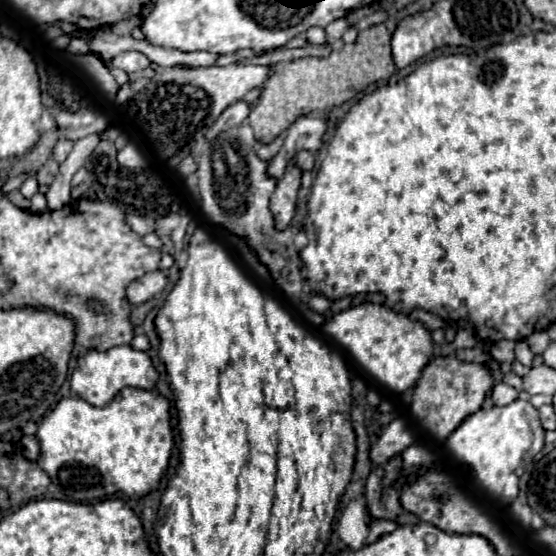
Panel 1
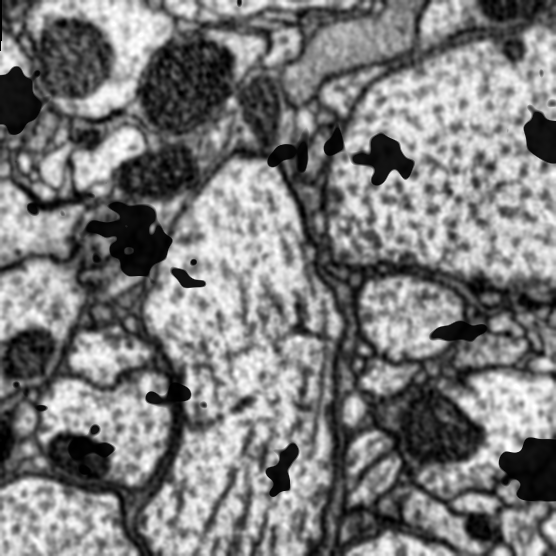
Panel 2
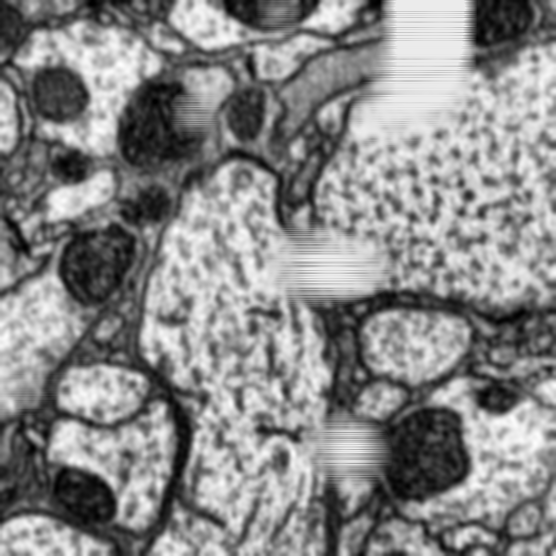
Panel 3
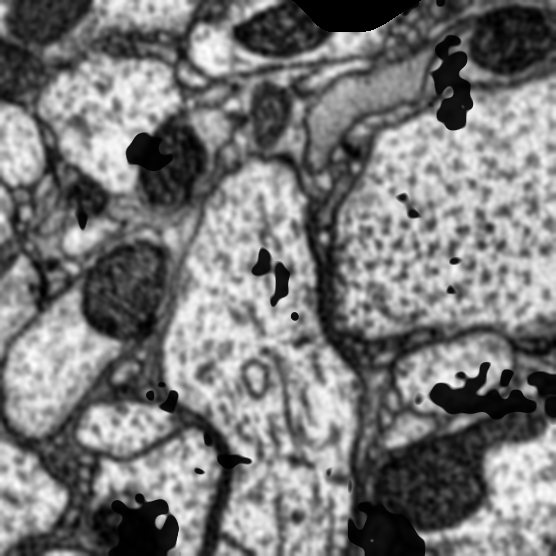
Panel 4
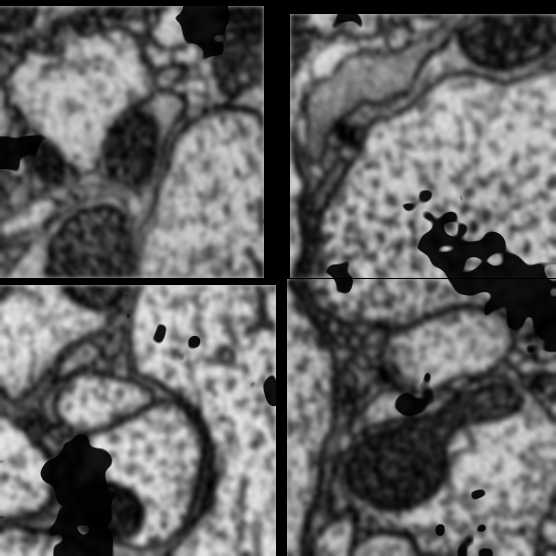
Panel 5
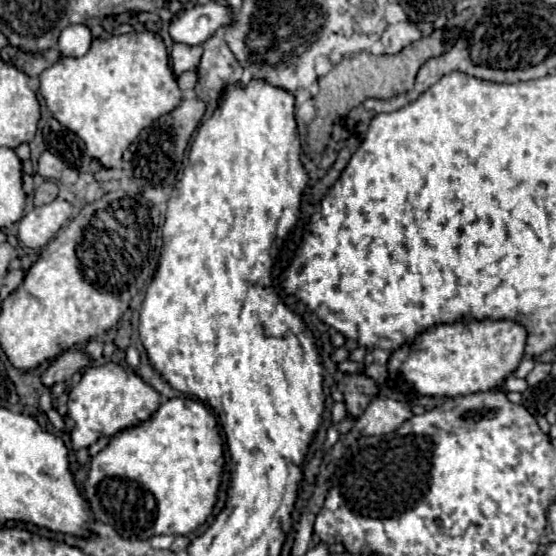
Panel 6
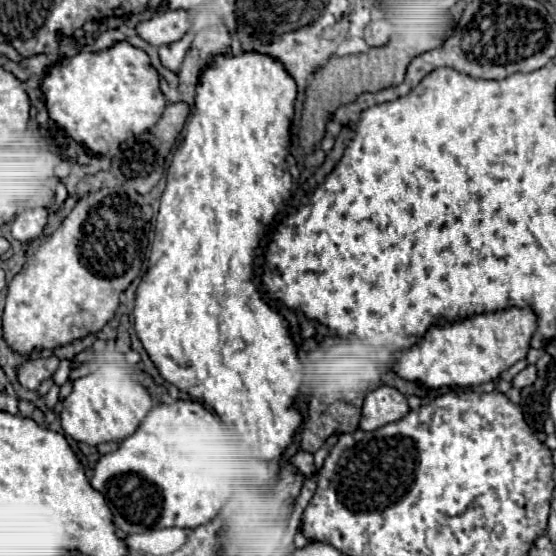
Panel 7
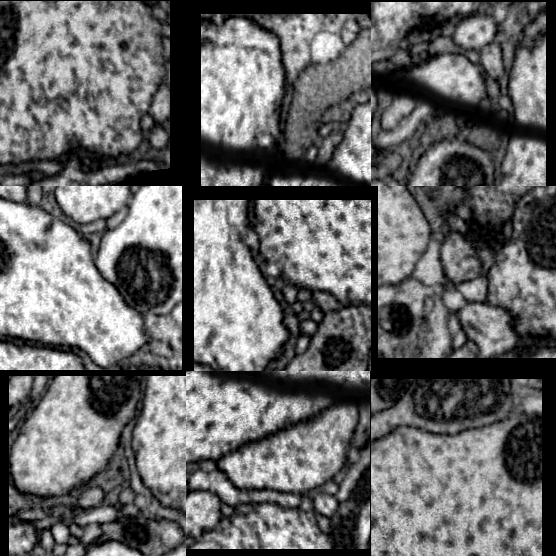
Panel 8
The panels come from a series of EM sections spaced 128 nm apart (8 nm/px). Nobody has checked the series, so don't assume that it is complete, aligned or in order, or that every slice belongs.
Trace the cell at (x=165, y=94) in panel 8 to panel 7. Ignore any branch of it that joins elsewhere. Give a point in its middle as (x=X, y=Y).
(x=544, y=551)

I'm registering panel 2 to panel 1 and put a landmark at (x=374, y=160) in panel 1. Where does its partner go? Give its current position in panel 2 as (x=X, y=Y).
(x=396, y=129)

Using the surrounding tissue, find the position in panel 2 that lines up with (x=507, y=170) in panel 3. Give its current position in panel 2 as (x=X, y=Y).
(x=520, y=151)

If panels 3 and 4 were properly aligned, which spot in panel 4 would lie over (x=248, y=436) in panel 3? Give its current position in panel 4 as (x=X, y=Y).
(x=278, y=464)

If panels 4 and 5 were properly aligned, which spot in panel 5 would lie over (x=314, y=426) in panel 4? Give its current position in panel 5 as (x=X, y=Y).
(x=294, y=398)

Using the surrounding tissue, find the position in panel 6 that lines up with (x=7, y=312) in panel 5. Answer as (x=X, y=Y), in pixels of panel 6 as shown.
(x=16, y=305)

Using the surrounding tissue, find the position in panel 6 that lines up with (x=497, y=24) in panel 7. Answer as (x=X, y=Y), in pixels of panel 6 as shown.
(x=510, y=34)

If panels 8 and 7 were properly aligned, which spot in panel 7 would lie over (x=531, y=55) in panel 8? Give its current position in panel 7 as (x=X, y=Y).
(x=207, y=59)

